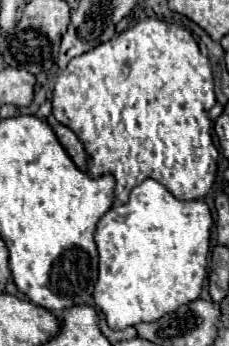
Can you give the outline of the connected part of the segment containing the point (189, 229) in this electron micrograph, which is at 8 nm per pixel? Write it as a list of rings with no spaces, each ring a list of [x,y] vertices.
[[[148,178],[134,186],[130,200],[126,204],[114,204],[96,226],[96,246],[100,254],[98,282],[94,288],[94,302],[100,312],[104,312],[108,328],[124,330],[128,326],[138,326],[140,322],[160,320],[164,314],[174,312],[182,304],[190,304],[202,292],[208,266],[208,246],[210,246],[212,214],[204,200],[176,200],[162,184]]]

